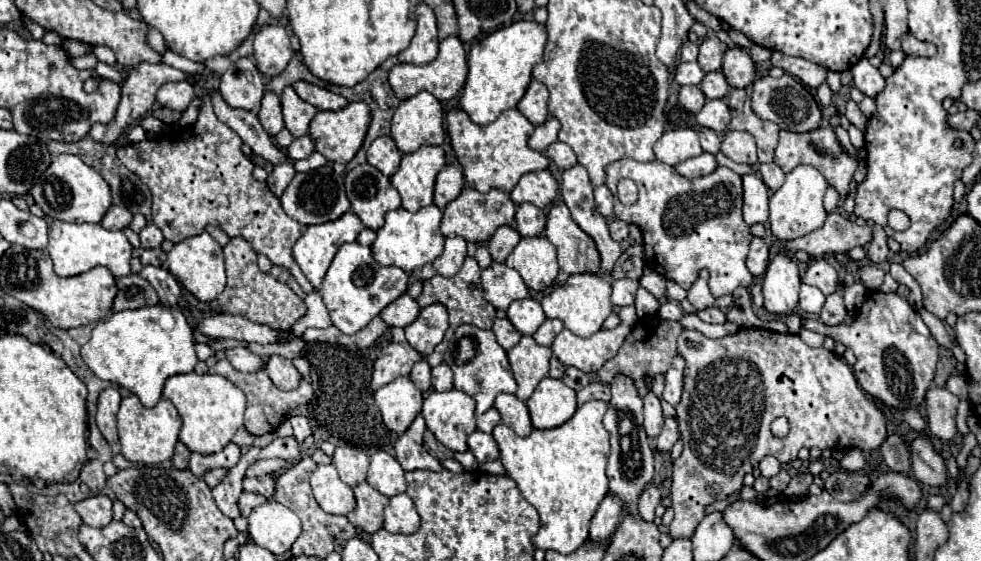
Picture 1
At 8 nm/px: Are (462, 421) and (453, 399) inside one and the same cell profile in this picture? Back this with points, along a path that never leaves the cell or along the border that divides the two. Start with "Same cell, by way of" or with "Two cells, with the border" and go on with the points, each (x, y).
Same cell, by way of (459, 410)

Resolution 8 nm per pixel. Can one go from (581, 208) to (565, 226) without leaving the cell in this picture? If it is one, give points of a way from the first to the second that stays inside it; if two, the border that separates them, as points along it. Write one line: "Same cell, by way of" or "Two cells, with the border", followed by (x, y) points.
Two cells, with the border (561, 200), (568, 206), (574, 222), (594, 239), (600, 251), (601, 267), (604, 274)

